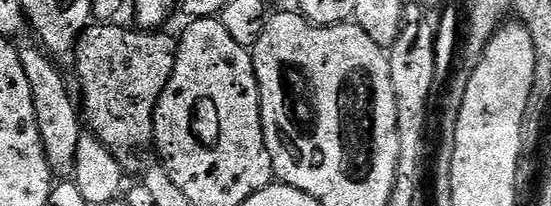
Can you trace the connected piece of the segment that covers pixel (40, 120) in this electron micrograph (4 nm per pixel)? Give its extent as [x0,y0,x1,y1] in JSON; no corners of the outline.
[20,45,82,175]

